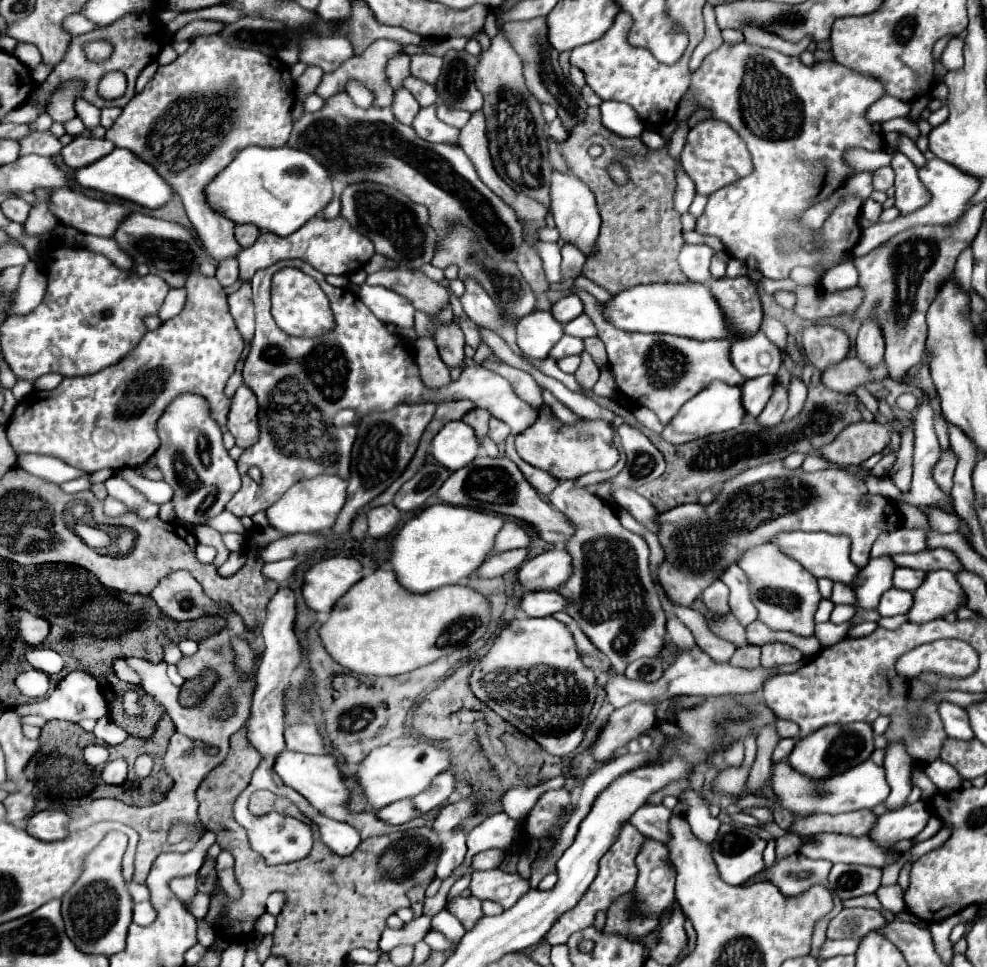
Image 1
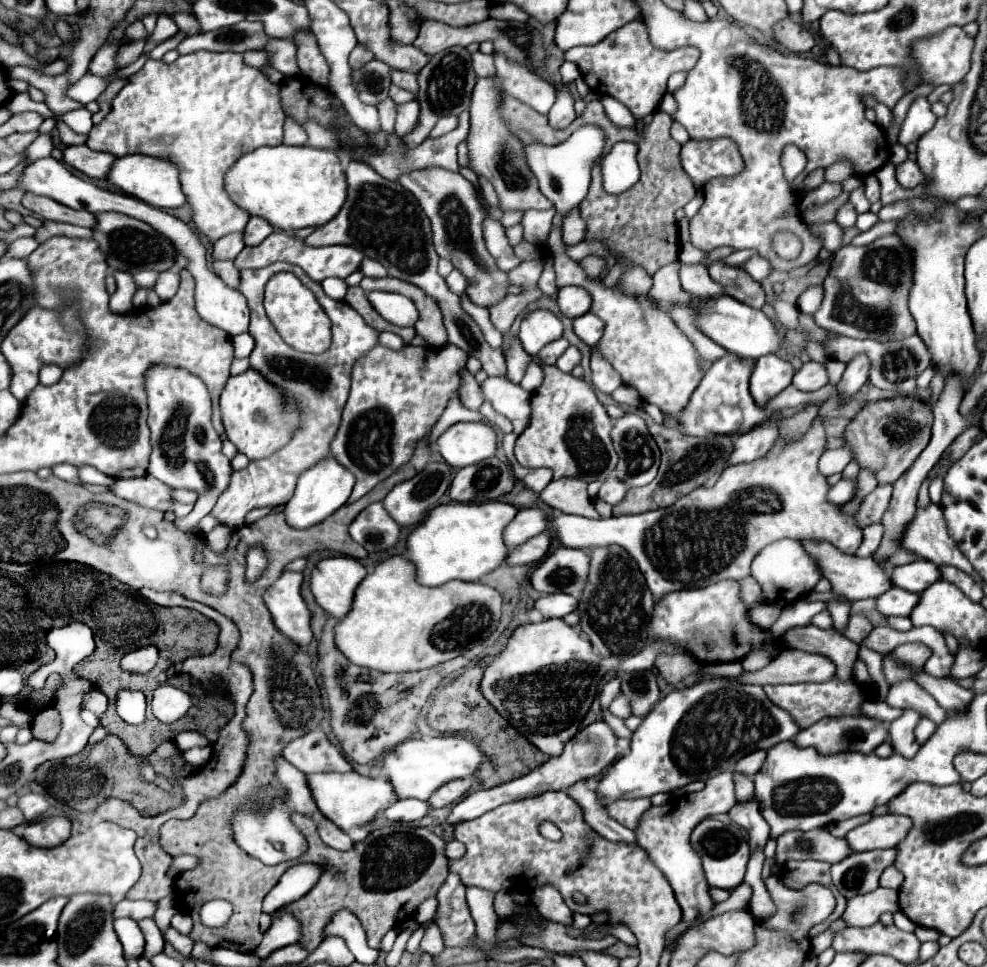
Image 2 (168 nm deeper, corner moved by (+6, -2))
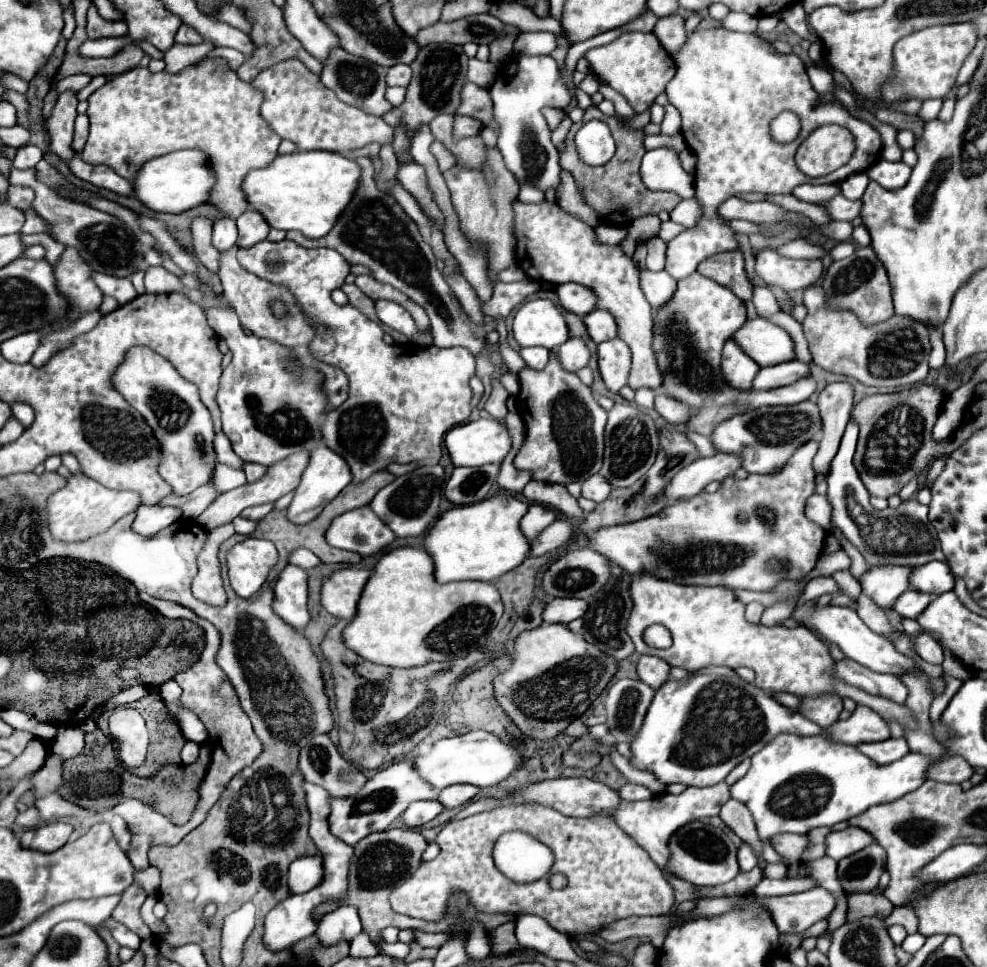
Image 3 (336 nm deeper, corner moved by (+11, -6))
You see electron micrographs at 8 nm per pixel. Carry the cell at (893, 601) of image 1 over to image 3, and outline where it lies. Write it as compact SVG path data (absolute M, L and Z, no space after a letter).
M909 590L895 602L893 610L899 612L903 618L917 618L925 610L925 606L929 606L931 600L933 600L933 596L929 596L929 594Z

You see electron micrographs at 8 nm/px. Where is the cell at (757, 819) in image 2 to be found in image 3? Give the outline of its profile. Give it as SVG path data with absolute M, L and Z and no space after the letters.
M743 844L739 848L737 862L739 862L739 870L741 872L749 872L749 870L753 870L757 866L757 860L755 860L755 856L753 856L753 852L751 852L751 848L747 844Z

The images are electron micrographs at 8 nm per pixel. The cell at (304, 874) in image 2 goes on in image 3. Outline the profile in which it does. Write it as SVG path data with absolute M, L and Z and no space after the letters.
M303 856L289 866L289 888L293 894L309 892L321 880L323 880L323 868L319 856Z

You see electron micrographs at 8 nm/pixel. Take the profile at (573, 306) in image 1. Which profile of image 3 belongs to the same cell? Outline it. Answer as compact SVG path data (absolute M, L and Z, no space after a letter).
M573 282L561 284L557 286L557 294L561 306L577 316L587 316L597 308L597 294L581 284L573 284Z

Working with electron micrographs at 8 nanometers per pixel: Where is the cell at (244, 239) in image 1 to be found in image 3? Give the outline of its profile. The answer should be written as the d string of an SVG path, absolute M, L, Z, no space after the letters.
M251 208L245 210L235 222L237 222L237 230L239 230L237 246L241 246L241 248L249 248L249 246L265 240L271 230L269 224L265 222L265 218Z

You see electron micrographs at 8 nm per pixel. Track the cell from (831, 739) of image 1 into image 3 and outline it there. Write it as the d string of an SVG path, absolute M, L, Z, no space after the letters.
M856 706L847 720L835 722L827 732L831 740L853 746L859 742L881 742L891 738L887 722L865 706Z

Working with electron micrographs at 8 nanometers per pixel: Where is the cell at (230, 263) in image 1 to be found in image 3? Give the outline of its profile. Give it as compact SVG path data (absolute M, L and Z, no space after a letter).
M219 218L213 222L213 246L219 252L229 250L237 242L237 226L231 218Z

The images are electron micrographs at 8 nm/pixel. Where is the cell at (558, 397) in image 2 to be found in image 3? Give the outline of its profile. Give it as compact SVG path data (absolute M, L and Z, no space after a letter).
M551 350L549 364L543 370L523 368L517 376L519 376L519 384L521 384L521 390L515 396L517 414L521 414L521 418L525 420L527 440L515 458L515 466L531 472L533 480L557 482L557 484L583 482L591 474L597 474L603 464L603 432L605 432L605 424L607 424L607 412L593 398L591 388L585 386L575 372L565 372L561 368L557 350Z

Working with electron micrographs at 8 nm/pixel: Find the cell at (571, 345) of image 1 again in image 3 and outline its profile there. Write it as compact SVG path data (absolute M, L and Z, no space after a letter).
M533 346L533 348L521 348L519 356L525 360L525 364L533 370L541 370L545 368L547 360L549 360L549 350L543 346Z

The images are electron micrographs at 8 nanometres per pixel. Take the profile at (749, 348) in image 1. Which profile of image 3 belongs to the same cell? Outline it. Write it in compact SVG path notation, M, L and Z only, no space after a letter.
M641 270L639 278L641 278L641 290L645 292L645 298L649 300L649 304L653 308L663 306L677 288L677 282L665 270L661 270L661 272Z

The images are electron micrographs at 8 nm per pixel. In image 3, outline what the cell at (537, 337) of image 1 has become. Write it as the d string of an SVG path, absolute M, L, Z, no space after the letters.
M537 298L517 310L513 334L519 346L543 346L553 350L569 338L569 328L561 308L557 308L553 300Z

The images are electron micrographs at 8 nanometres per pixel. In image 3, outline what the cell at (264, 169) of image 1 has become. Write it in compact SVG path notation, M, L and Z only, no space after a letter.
M293 152L277 156L267 168L253 170L243 182L253 210L261 212L271 228L297 230L309 238L325 236L359 188L361 168L335 152Z

